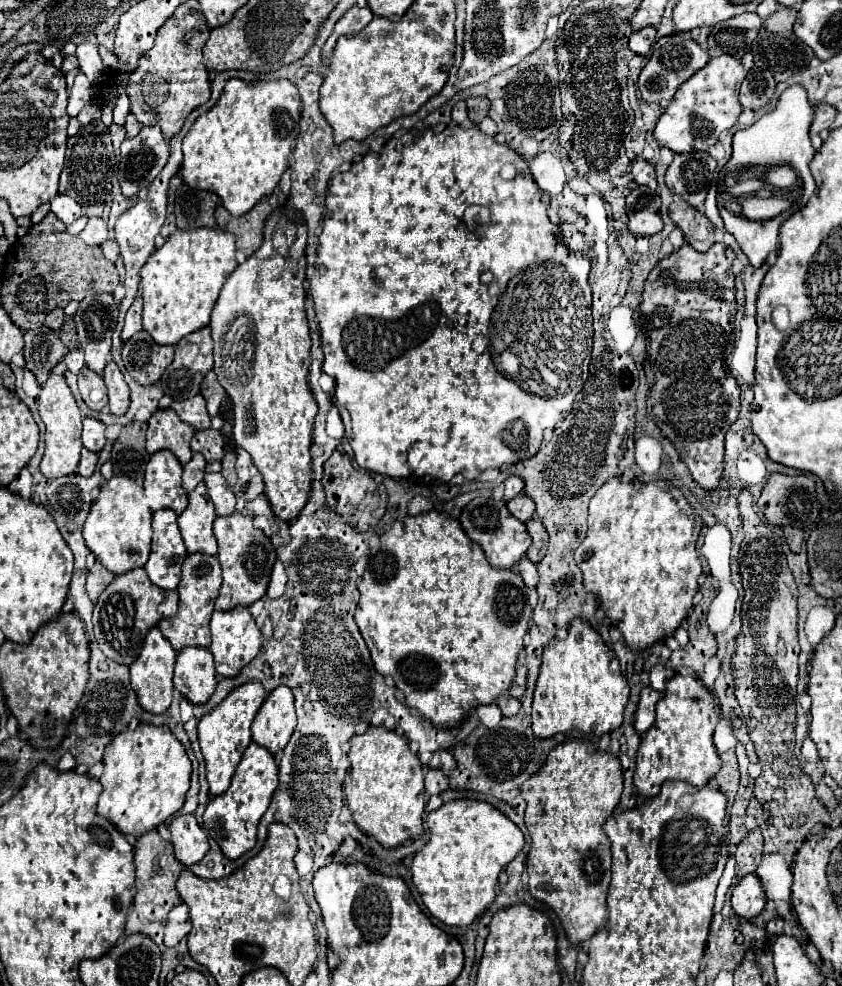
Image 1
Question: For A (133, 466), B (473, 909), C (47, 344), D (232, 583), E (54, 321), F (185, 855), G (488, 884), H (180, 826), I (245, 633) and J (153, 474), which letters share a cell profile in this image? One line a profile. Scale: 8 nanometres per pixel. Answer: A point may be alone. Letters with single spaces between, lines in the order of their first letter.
A
B G
C
D
E
F H
I
J

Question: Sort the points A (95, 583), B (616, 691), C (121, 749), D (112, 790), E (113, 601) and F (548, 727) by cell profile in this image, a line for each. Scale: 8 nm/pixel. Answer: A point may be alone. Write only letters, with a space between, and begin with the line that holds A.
A
B F
C D
E

